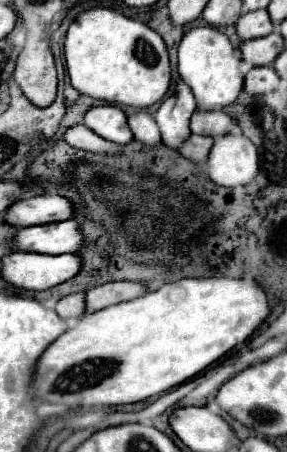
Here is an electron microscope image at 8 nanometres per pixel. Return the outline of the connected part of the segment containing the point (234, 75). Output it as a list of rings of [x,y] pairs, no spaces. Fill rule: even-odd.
[[[196,26],[182,36],[178,46],[178,72],[192,88],[200,110],[230,106],[244,88],[244,74],[238,70],[234,48],[228,36],[214,26]]]

